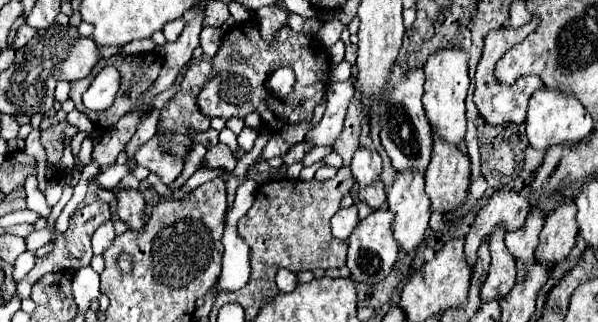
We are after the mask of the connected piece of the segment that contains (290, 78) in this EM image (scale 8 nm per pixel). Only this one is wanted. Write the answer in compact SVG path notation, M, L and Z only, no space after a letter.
M280 67L274 73L270 73L268 89L272 89L276 97L286 97L292 91L292 85L294 85L294 71L290 67Z

